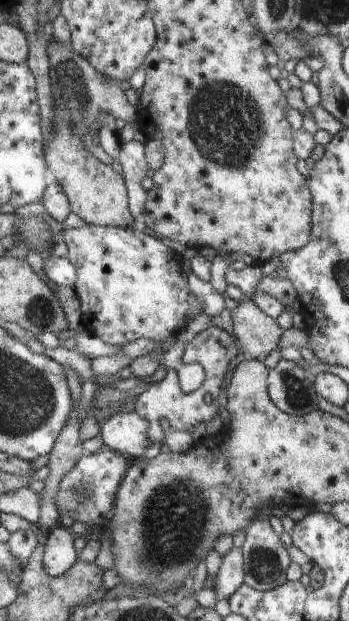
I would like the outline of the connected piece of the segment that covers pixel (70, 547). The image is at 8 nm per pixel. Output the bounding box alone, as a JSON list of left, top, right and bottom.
[45,526,80,576]

